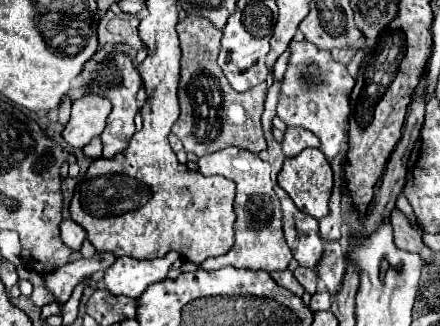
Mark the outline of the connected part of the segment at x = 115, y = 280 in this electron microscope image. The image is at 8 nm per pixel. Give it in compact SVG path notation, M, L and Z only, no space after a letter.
M168 252L164 258L154 260L134 260L128 256L116 258L104 276L106 290L116 296L138 298L150 284L164 280L178 258L178 252Z

